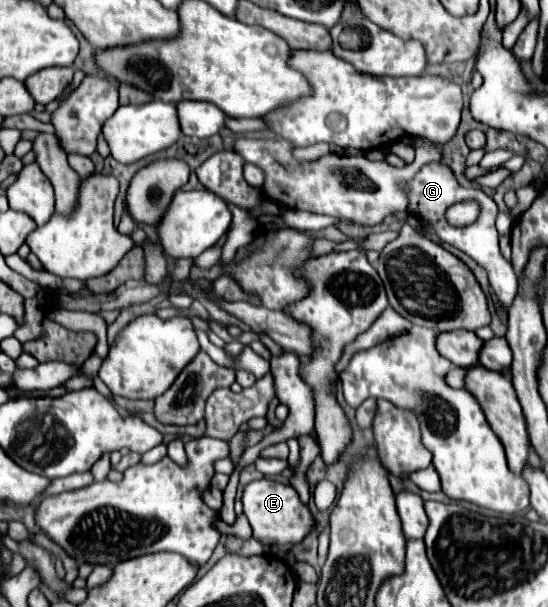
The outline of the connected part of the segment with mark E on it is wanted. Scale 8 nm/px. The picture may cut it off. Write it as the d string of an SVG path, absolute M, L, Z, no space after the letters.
M270 479L252 481L246 485L244 495L244 515L250 521L252 535L262 545L298 545L306 535L310 535L316 527L316 519L308 505L304 505L296 493L296 489L288 483L278 483Z

